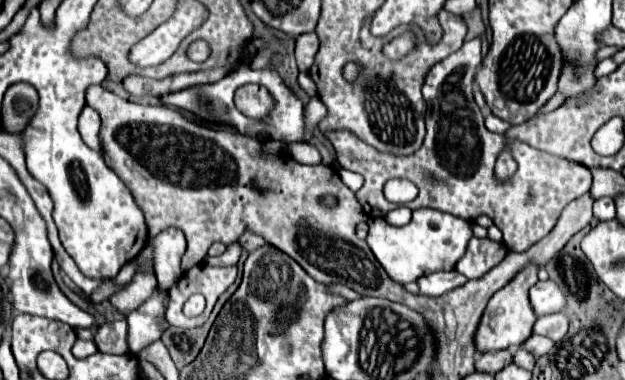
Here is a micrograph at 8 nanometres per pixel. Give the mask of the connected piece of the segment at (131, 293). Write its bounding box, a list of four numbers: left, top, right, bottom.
[110,258,158,314]

